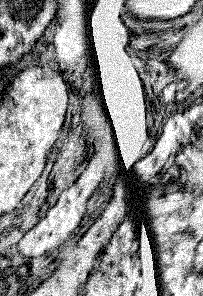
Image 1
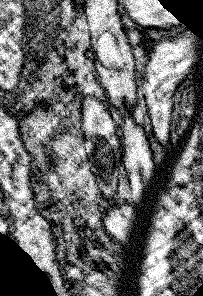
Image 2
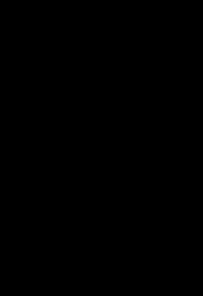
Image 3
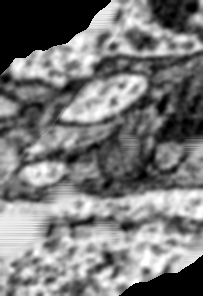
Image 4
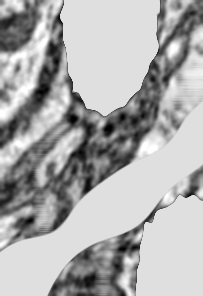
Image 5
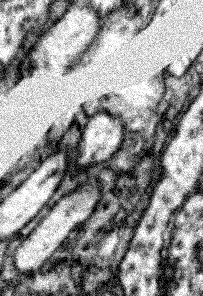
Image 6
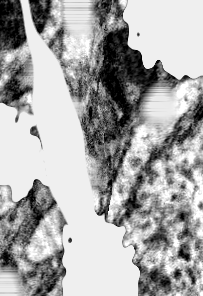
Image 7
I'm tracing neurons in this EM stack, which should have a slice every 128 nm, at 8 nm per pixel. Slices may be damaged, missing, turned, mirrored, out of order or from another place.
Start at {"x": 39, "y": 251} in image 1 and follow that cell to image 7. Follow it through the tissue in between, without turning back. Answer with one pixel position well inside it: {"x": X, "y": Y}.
{"x": 53, "y": 232}

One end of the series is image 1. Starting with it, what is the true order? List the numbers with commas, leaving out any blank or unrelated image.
1, 7, 4, 5, 6, 2

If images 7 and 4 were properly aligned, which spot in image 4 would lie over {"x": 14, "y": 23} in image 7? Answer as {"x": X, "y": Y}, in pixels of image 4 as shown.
{"x": 168, "y": 14}

